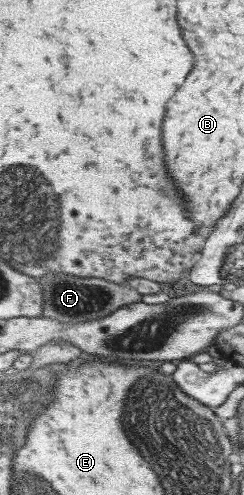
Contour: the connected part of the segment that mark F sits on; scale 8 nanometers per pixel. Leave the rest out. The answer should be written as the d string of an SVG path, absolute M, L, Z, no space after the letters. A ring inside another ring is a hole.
M46 273L38 278L44 288L44 318L66 322L80 322L108 316L116 310L133 303L144 301L143 294L125 283L106 281L98 277L78 277L66 273Z

